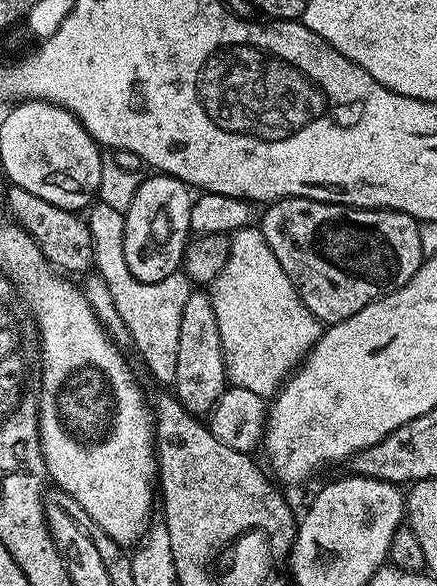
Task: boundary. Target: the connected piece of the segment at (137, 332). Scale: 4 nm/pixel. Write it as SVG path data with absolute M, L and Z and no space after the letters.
M98 240L98 248L93 248L93 254L95 271L111 291L112 302L123 317L131 343L136 344L145 366L158 381L173 383L182 311L192 291L190 279L185 271L179 270L160 281L136 280L127 272L124 246L120 246L120 240Z

